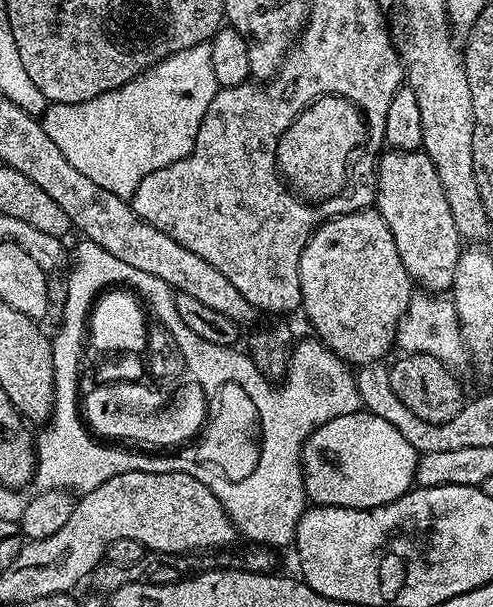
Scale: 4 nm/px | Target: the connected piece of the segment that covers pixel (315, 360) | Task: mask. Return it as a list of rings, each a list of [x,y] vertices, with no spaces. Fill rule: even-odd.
[[[83,238],[78,241],[80,244],[76,246],[75,252],[73,248],[73,263],[70,265],[69,271],[66,273],[68,282],[68,298],[65,301],[64,314],[60,322],[58,322],[55,334],[50,337],[52,344],[52,362],[53,362],[53,382],[55,383],[55,405],[49,417],[47,429],[43,433],[38,433],[35,441],[35,474],[33,484],[36,489],[59,488],[70,490],[75,494],[92,492],[97,490],[97,486],[101,486],[101,482],[109,482],[109,478],[113,478],[117,474],[125,474],[126,472],[184,472],[185,474],[193,474],[193,478],[197,478],[197,482],[205,482],[205,486],[209,486],[209,490],[213,490],[213,494],[217,494],[217,498],[221,502],[221,506],[225,506],[227,513],[231,515],[231,520],[235,523],[236,529],[240,533],[243,532],[248,537],[248,541],[265,544],[270,548],[282,550],[283,547],[294,545],[295,531],[297,530],[297,522],[302,518],[305,509],[308,507],[309,501],[307,491],[303,485],[303,444],[313,434],[313,430],[317,430],[325,422],[329,422],[338,416],[345,414],[353,414],[363,408],[363,399],[355,385],[354,375],[349,371],[348,365],[340,360],[322,340],[318,338],[310,338],[311,340],[303,340],[294,345],[291,361],[287,367],[287,375],[281,381],[283,392],[267,393],[269,388],[268,381],[255,380],[255,400],[265,410],[264,429],[267,431],[267,444],[261,449],[259,459],[256,461],[255,469],[235,478],[231,481],[218,474],[209,466],[196,466],[192,462],[184,462],[184,460],[143,460],[143,456],[127,456],[127,452],[107,452],[107,448],[95,448],[95,444],[91,444],[91,440],[87,440],[87,436],[83,436],[83,432],[79,432],[79,420],[75,420],[75,379],[77,379],[77,361],[76,357],[80,357],[80,324],[83,322],[83,311],[87,306],[87,300],[95,293],[96,289],[103,285],[106,281],[125,280],[134,282],[140,288],[146,288],[150,283],[150,276],[145,274],[145,270],[136,270],[133,266],[128,266],[125,262],[121,262],[121,258],[113,258],[113,254],[109,254],[109,250],[101,250],[101,246],[97,246],[97,242]]]

